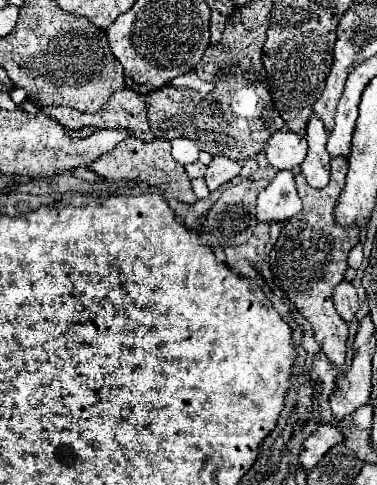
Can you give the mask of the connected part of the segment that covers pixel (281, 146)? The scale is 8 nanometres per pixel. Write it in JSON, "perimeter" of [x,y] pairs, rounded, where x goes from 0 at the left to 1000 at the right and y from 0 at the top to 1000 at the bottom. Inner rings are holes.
{"perimeter":[[[737,268],[711,289],[700,313],[706,313],[706,330],[716,342],[737,351],[753,351],[753,346],[775,351],[801,338],[812,309],[817,309],[812,285],[796,285],[790,276],[769,268]]]}

